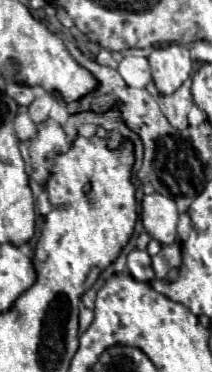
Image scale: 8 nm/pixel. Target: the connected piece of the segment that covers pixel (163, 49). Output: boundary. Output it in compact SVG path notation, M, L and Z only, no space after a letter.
M164 44L154 48L148 56L148 62L156 90L162 96L168 96L170 92L178 90L184 80L190 78L192 72L190 52L186 46L180 44Z

